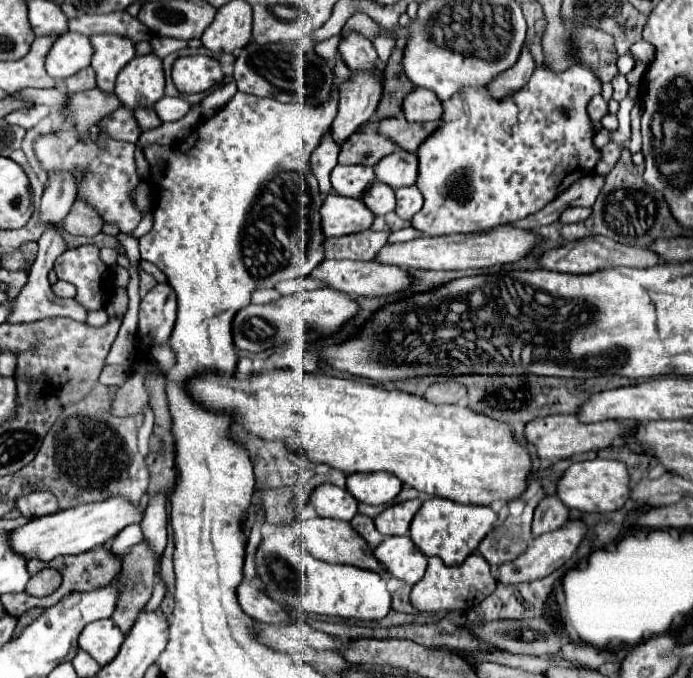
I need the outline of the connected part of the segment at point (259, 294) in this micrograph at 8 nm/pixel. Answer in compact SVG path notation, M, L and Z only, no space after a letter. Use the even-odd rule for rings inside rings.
M258 289L252 293L252 303L270 303L276 301L280 293L276 289Z

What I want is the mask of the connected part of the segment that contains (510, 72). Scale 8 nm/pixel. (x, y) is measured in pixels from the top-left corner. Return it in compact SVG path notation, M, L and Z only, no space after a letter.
M524 45L518 61L516 61L510 69L506 69L506 71L502 71L498 77L494 77L494 81L488 85L490 95L496 97L496 99L500 99L500 97L504 97L504 95L510 95L510 93L518 91L518 89L520 89L522 85L526 85L526 81L530 79L534 67L536 67L534 57L532 57L530 49Z

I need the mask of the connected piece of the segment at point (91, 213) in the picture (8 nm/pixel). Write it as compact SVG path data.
M76 199L70 213L64 217L62 227L70 235L88 235L94 237L102 231L104 219L98 217L98 211L82 199Z

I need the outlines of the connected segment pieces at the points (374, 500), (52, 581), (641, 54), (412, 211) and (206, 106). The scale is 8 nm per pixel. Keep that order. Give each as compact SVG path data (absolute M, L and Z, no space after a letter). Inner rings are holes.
M352 473L346 477L346 489L366 505L386 505L402 489L402 481L390 473Z
M46 567L42 569L40 573L36 573L30 581L28 581L28 595L34 595L34 597L44 597L44 595L50 595L54 593L58 587L60 587L60 573L52 567Z
M646 41L634 43L634 45L630 47L630 53L632 53L638 61L642 61L642 63L650 63L650 61L654 59L654 47L652 47L650 43L646 43Z
M400 187L396 189L396 215L404 221L410 221L422 209L422 193L418 187Z
M228 83L218 87L216 91L212 91L204 101L202 101L202 117L208 117L210 113L214 113L216 109L220 109L226 101L230 101L230 97L234 97L236 93L236 83Z

